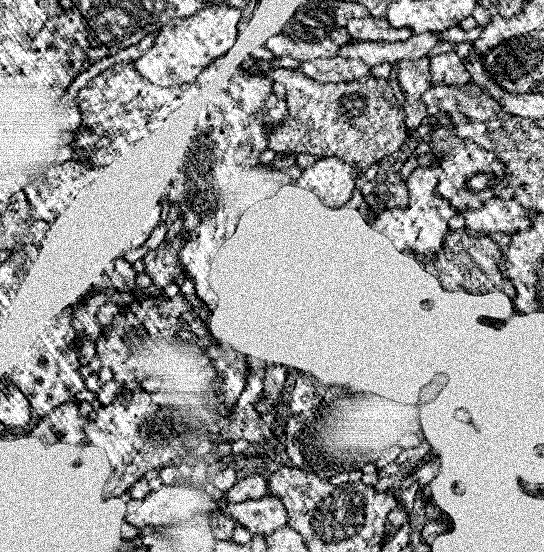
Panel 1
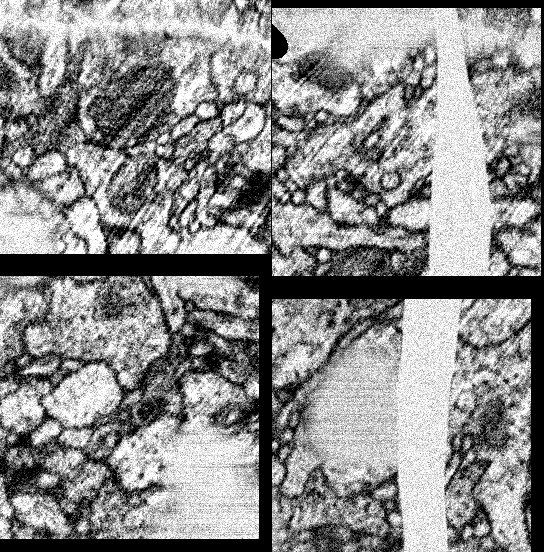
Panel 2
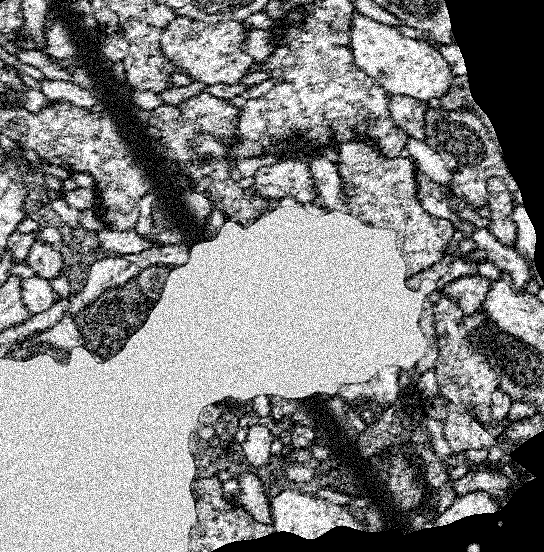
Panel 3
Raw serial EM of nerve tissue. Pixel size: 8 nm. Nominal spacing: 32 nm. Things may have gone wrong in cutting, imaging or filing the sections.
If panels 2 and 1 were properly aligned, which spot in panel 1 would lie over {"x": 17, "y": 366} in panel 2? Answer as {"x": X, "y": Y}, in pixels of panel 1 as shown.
{"x": 258, "y": 159}

